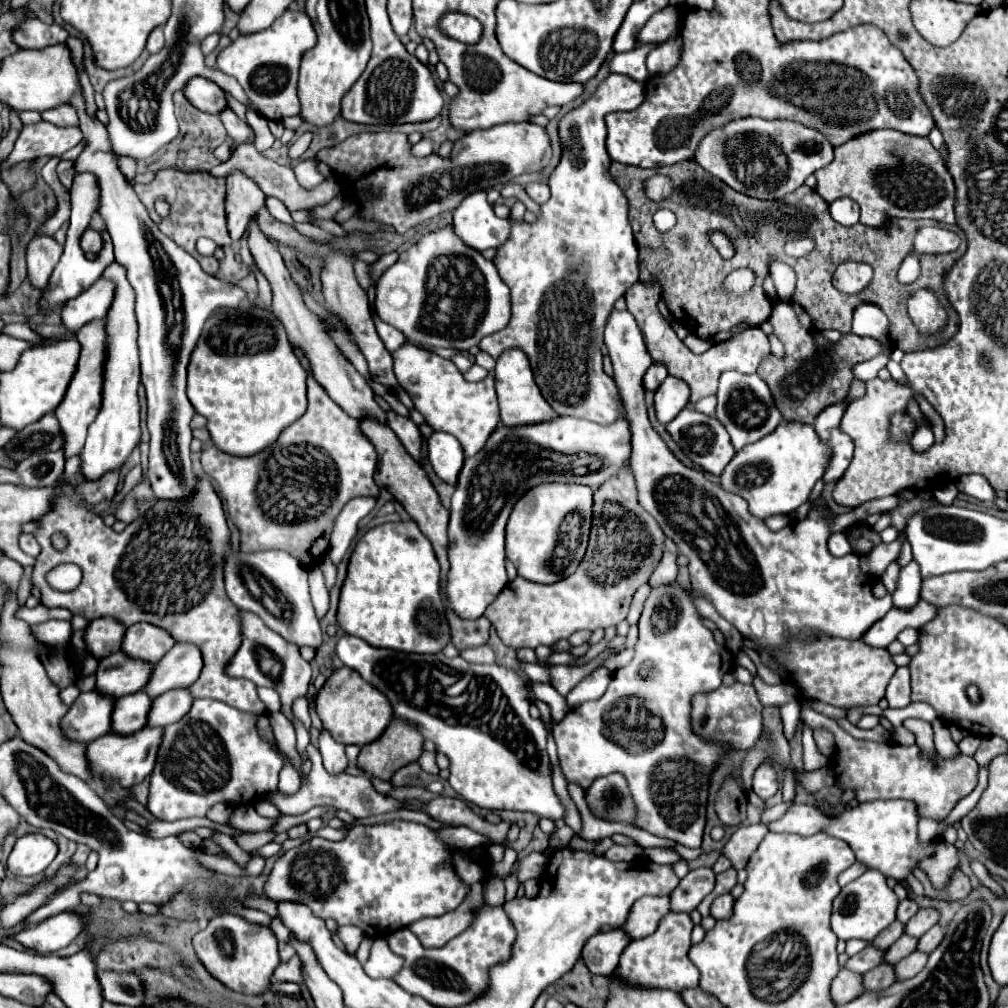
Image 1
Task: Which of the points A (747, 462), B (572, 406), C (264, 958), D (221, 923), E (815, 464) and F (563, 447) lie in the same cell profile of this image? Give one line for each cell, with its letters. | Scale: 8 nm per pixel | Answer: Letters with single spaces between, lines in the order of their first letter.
A E
B
C D
F

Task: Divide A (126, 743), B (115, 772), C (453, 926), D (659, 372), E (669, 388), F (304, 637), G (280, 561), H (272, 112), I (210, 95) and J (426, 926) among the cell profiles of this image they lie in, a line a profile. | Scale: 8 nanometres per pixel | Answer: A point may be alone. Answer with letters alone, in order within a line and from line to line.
A B
C J
D
E
F G
H
I

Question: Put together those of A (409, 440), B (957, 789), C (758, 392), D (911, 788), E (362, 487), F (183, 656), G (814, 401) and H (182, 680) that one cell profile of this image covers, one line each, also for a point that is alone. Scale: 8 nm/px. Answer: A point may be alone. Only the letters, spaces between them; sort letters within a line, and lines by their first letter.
A
B D
C
E
F H
G

